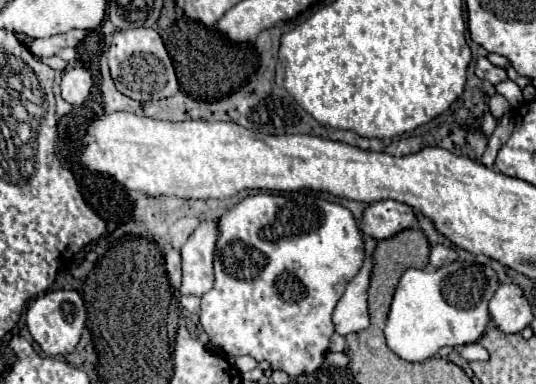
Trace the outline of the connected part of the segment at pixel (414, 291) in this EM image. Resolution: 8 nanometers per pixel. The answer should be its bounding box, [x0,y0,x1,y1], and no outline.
[384,261,498,361]

